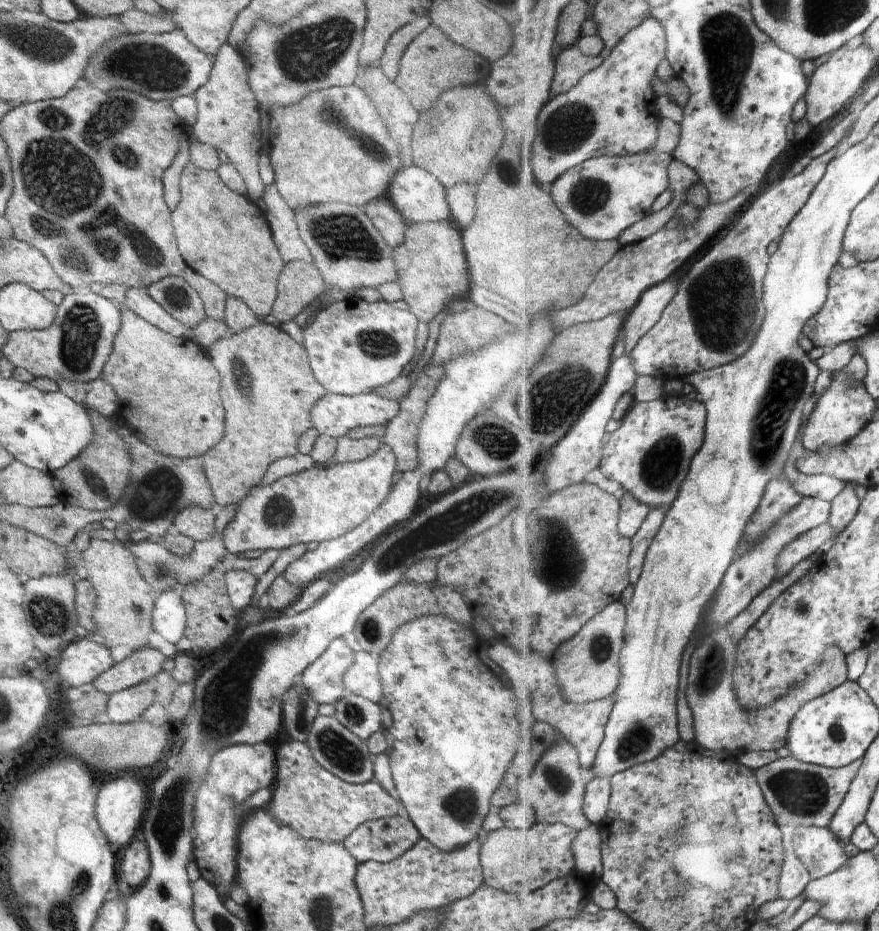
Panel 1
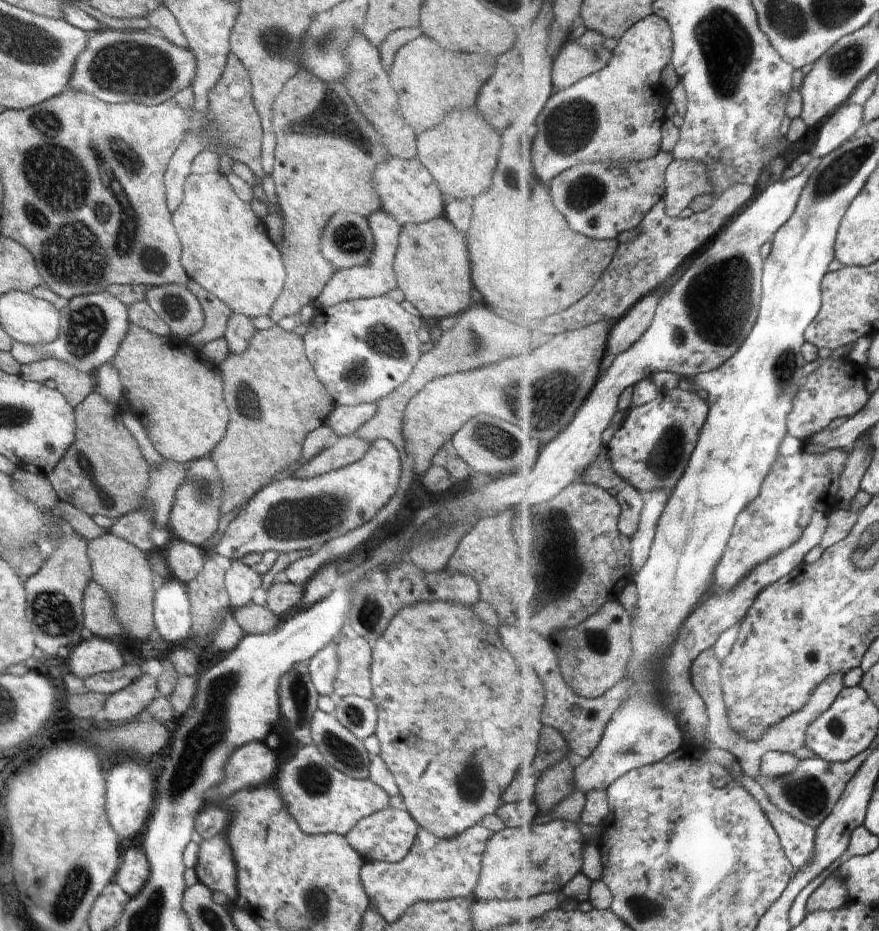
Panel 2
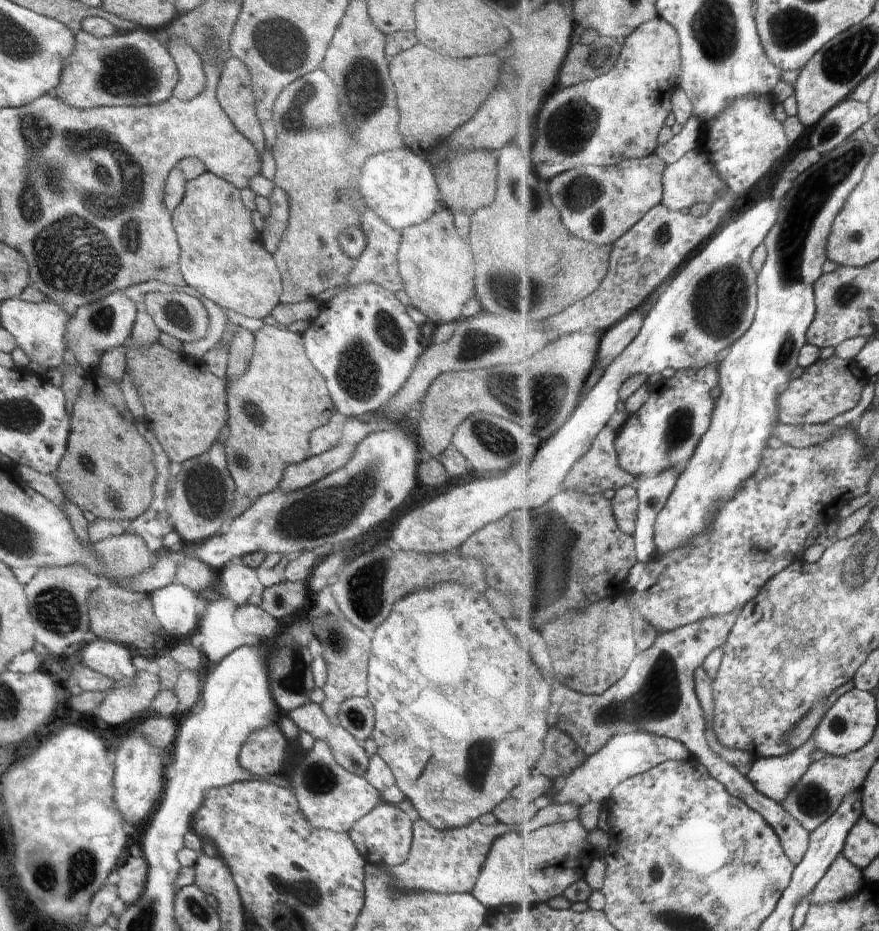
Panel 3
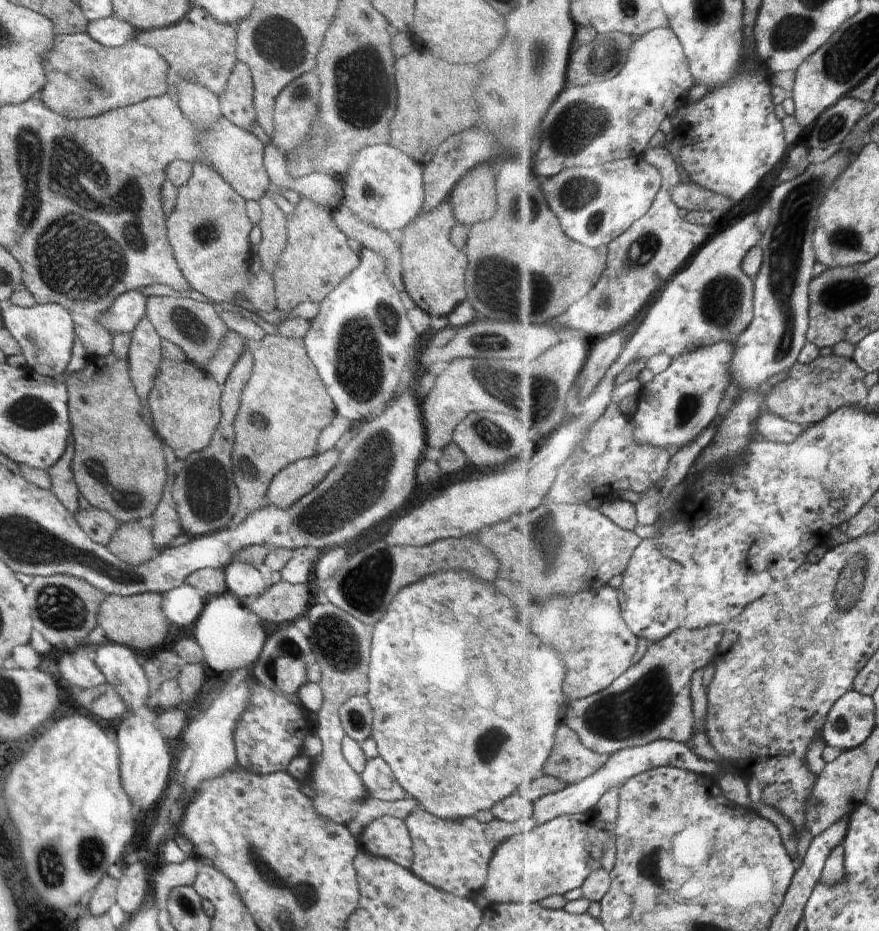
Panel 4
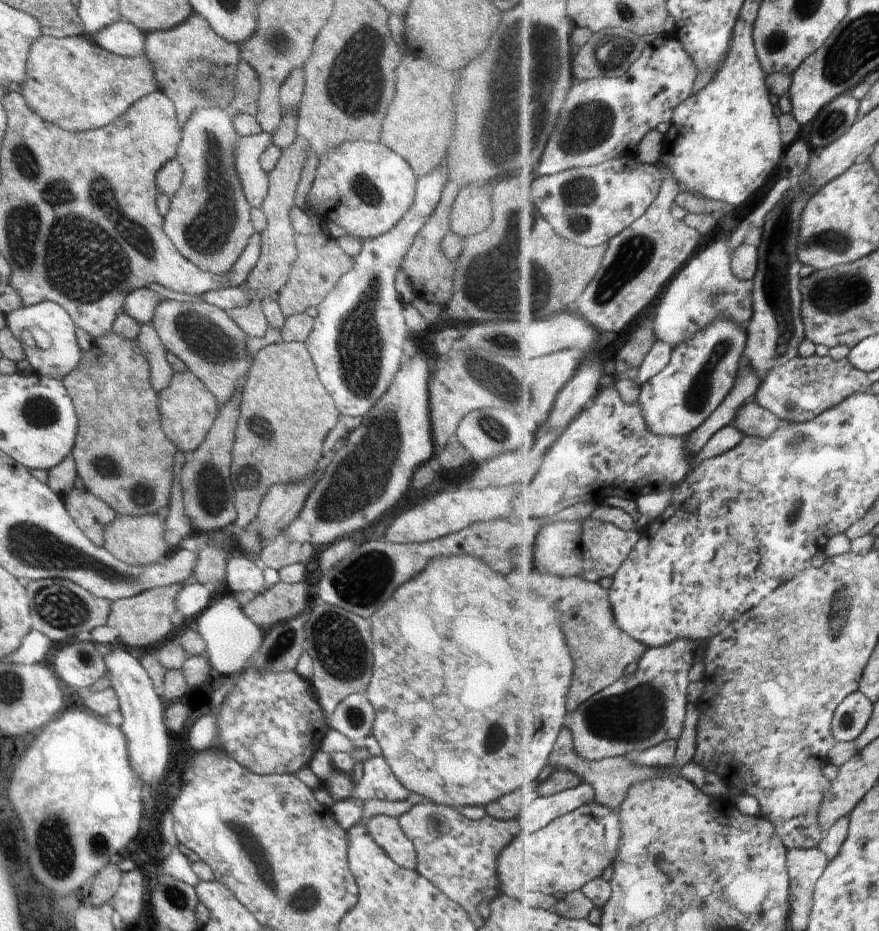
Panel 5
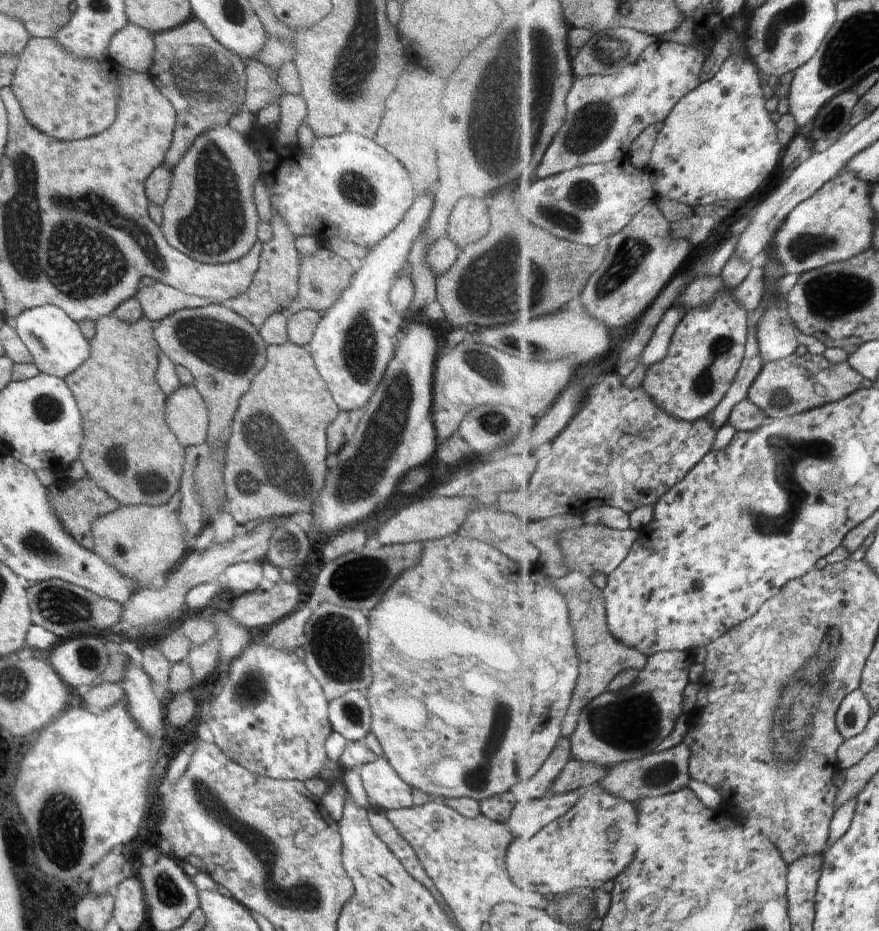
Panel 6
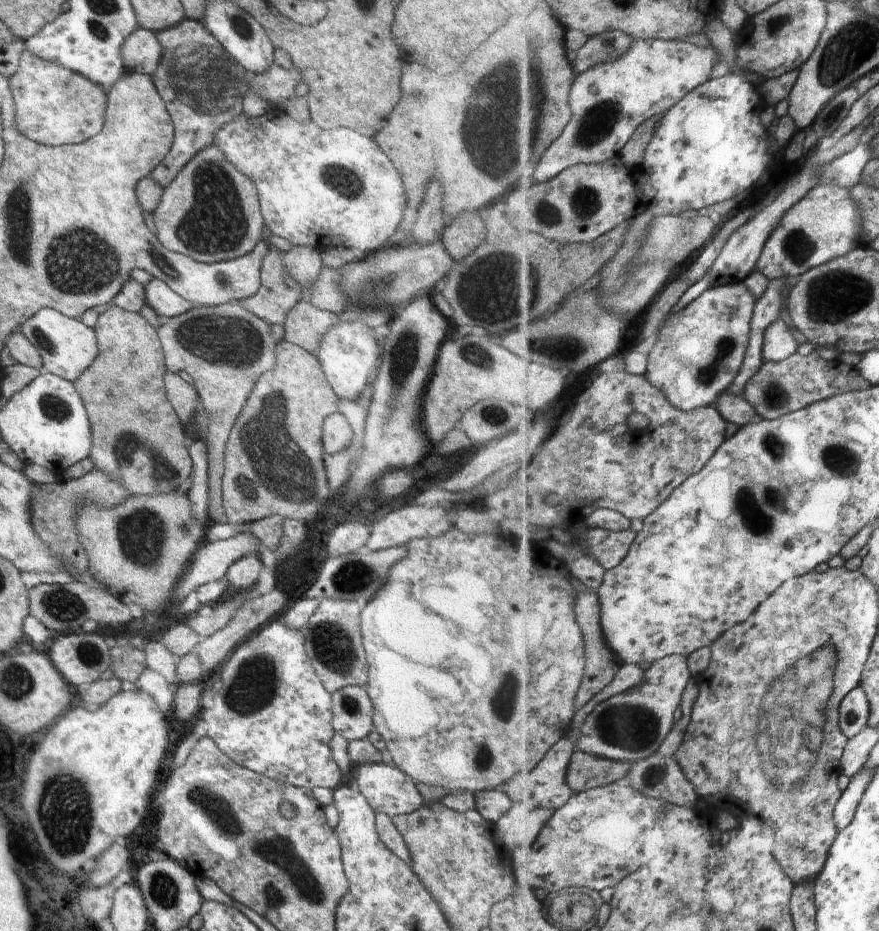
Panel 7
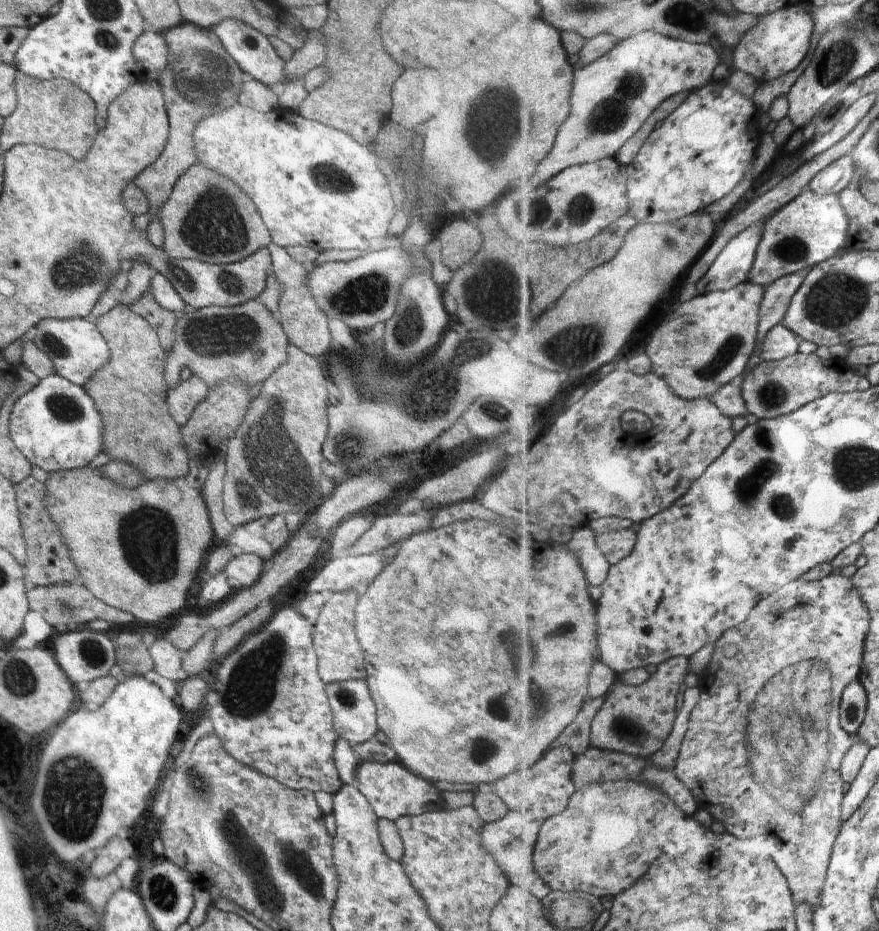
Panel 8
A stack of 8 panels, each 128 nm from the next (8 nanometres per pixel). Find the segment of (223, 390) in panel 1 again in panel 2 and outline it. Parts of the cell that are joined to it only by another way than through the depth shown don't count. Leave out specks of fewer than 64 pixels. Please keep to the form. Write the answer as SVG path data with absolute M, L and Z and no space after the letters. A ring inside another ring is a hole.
M279 325L267 330L257 330L242 354L229 354L220 366L224 380L224 400L230 408L228 430L212 454L210 460L218 468L222 480L222 515L244 506L259 490L273 482L281 481L285 470L294 464L303 464L302 445L306 436L325 424L335 402L326 392L326 388L313 366L306 358L304 343L300 332L288 332Z

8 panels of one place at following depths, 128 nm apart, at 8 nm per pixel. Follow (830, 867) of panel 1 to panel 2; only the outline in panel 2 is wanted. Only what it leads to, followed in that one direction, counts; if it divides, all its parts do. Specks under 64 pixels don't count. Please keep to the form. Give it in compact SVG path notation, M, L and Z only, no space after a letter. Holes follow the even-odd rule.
M818 512L814 516L813 525L806 530L806 534L802 536L801 541L796 546L792 546L790 550L786 550L784 554L780 554L778 558L774 558L772 562L766 562L766 566L761 569L754 570L754 574L750 574L742 584L738 586L734 592L724 594L720 598L712 598L708 602L702 603L699 607L689 616L685 622L684 628L678 634L677 644L673 646L672 652L665 659L664 668L662 668L662 685L661 690L664 691L665 705L669 707L672 714L678 719L678 724L682 727L683 732L686 734L688 743L697 745L699 748L700 756L708 762L715 762L726 766L732 770L734 778L749 790L758 802L762 804L762 808L769 814L770 820L777 827L778 834L781 834L783 845L786 852L789 854L790 860L795 864L798 872L806 867L812 858L816 856L816 838L818 836L817 827L807 825L805 822L794 818L792 814L784 812L782 808L776 806L768 792L764 790L764 786L760 781L752 776L748 776L744 772L741 763L735 758L734 754L728 750L718 748L712 740L710 740L710 716L709 708L706 704L705 698L702 698L701 692L697 689L693 680L693 666L694 663L706 651L714 649L717 642L721 640L722 635L726 634L728 630L733 629L738 622L746 619L746 616L754 608L754 604L761 596L762 592L774 582L790 576L798 567L804 563L806 556L821 544L826 536L826 531L830 528L830 515L826 512Z

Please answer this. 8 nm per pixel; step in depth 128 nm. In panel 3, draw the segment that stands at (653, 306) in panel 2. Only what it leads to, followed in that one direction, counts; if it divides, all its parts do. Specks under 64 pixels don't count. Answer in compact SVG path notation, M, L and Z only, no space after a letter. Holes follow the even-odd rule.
M640 309L625 318L619 325L605 332L602 338L598 366L607 369L638 338L642 332L646 313Z

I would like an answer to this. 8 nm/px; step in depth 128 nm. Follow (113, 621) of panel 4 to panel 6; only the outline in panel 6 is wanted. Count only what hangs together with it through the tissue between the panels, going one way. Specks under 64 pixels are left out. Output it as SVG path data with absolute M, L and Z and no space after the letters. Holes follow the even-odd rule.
M278 521L260 524L256 528L246 532L244 535L236 536L230 542L224 544L211 544L204 550L193 550L182 559L176 568L167 575L167 581L162 588L140 590L133 592L130 600L123 604L122 622L126 622L132 628L132 633L136 633L140 626L152 626L158 622L171 621L181 614L181 605L185 602L188 590L192 590L199 584L218 582L218 578L228 566L242 561L259 561L265 560L266 551L270 536L274 528L278 526Z

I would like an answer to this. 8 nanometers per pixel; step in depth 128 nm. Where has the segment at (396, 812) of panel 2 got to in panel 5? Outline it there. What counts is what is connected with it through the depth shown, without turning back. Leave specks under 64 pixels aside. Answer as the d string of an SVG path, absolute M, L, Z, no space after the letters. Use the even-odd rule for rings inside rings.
M386 815L372 816L365 826L368 834L390 857L390 860L406 870L416 870L417 856L414 845L400 830L396 818Z

